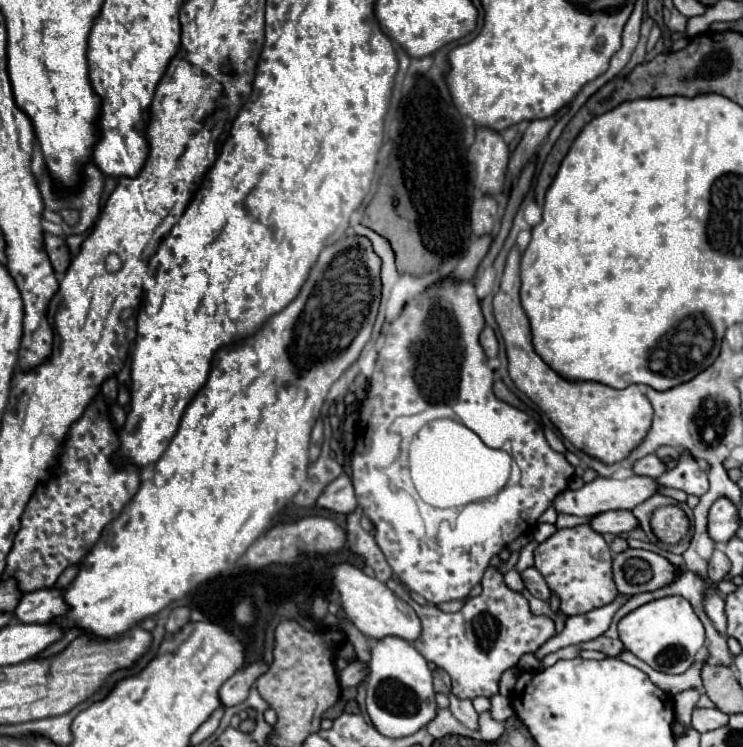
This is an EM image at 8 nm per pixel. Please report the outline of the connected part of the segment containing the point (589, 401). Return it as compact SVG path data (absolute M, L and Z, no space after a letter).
M512 247L506 259L506 269L502 275L500 291L494 295L494 317L502 333L506 355L508 355L508 373L514 385L526 393L558 427L558 431L582 453L612 465L628 457L640 441L648 435L652 427L652 405L638 385L630 385L622 391L612 389L602 383L592 381L566 381L556 371L552 371L534 351L530 321L520 305L520 251Z

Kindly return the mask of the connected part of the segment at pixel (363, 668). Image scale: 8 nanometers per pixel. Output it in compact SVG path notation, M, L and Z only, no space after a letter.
M358 659L352 661L352 663L348 663L348 667L338 673L338 679L340 679L342 687L356 687L366 677L368 677L368 665L364 665Z

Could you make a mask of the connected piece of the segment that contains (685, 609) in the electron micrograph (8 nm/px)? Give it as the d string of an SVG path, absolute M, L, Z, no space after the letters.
M664 597L650 601L618 623L620 641L638 659L648 663L652 669L662 673L684 673L694 663L694 653L704 645L704 627L690 603L682 597Z

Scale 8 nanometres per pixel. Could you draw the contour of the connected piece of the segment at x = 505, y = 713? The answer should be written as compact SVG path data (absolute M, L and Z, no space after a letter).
M496 695L496 697L490 697L490 703L492 703L492 707L490 707L490 715L492 715L492 719L496 719L496 721L500 721L500 723L504 723L514 711L512 711L512 707L508 709L508 705L510 705L510 701L504 697L504 695Z

